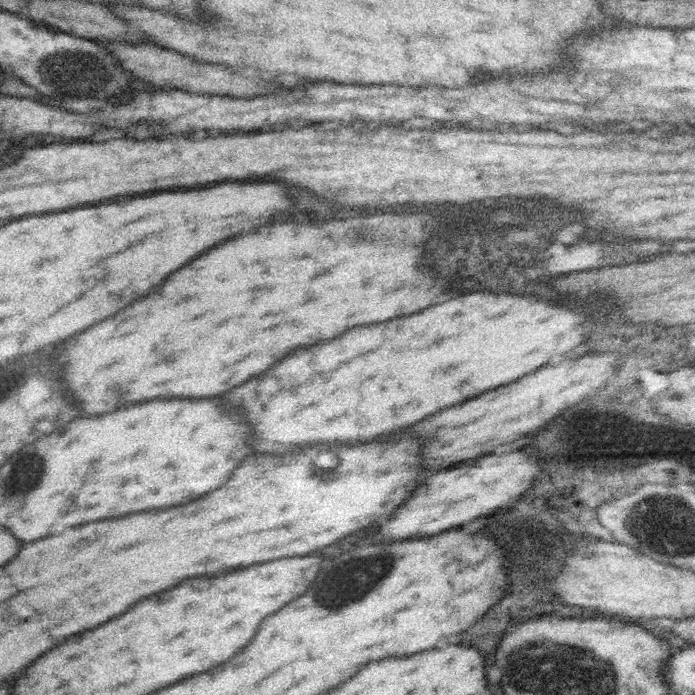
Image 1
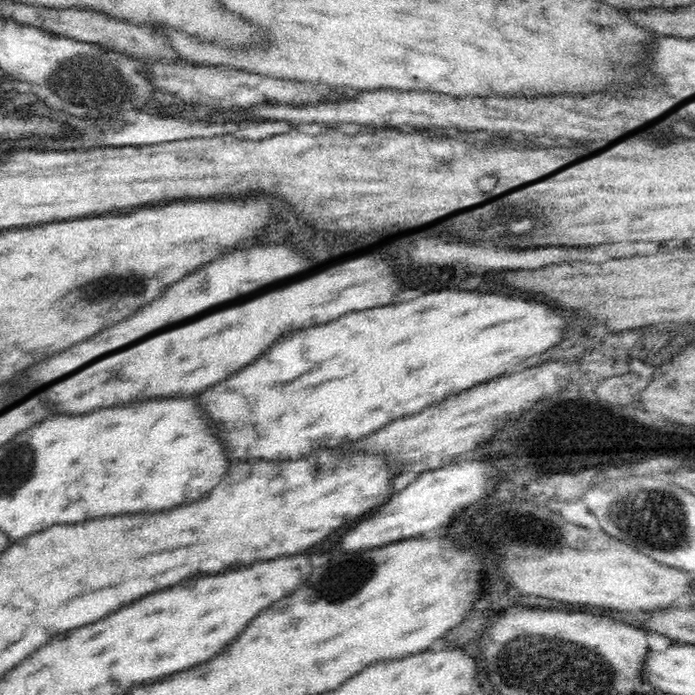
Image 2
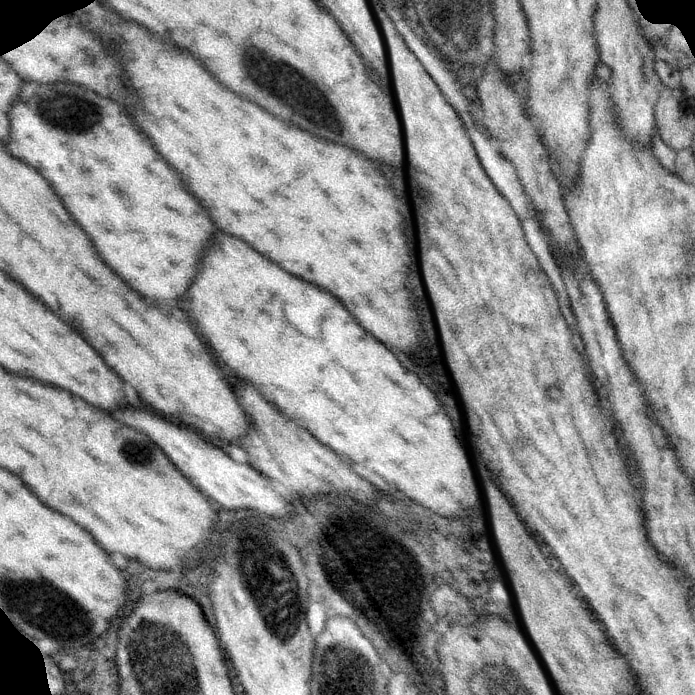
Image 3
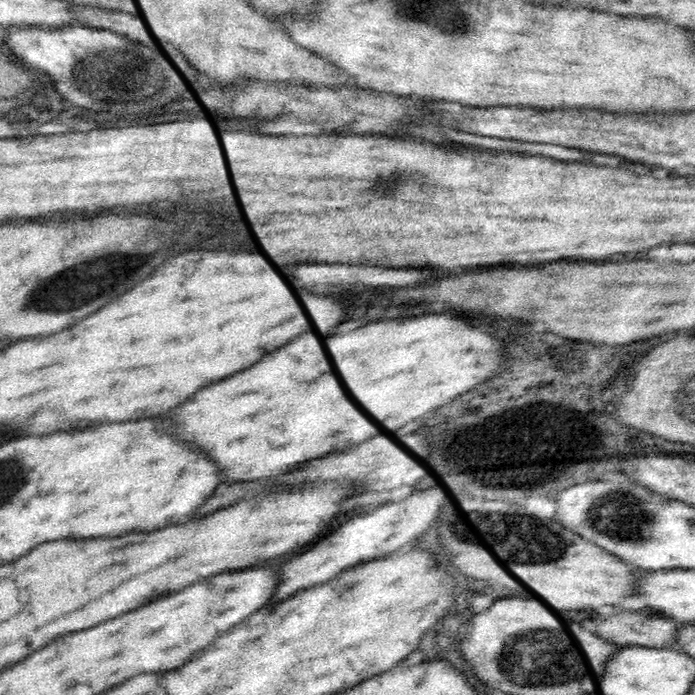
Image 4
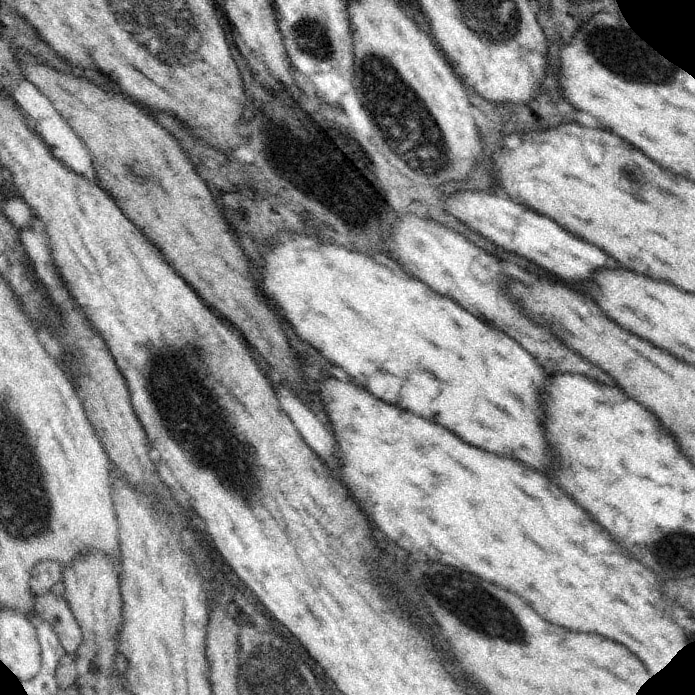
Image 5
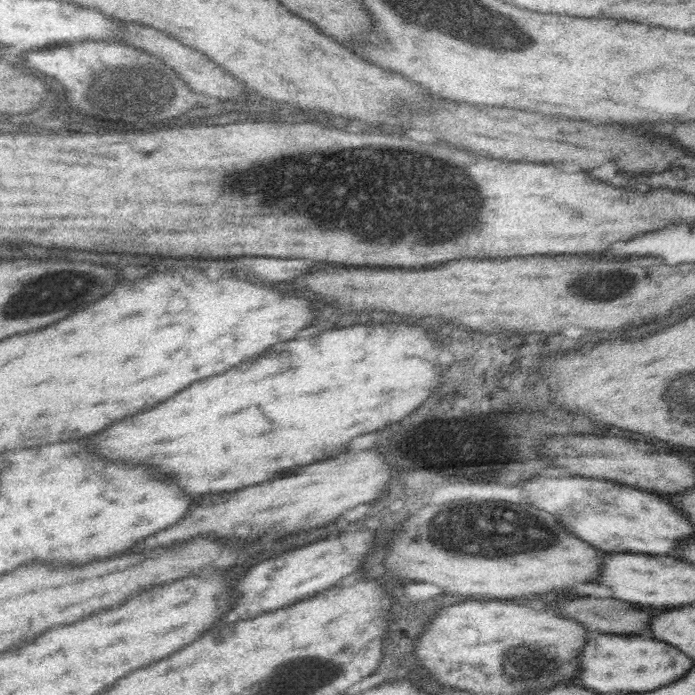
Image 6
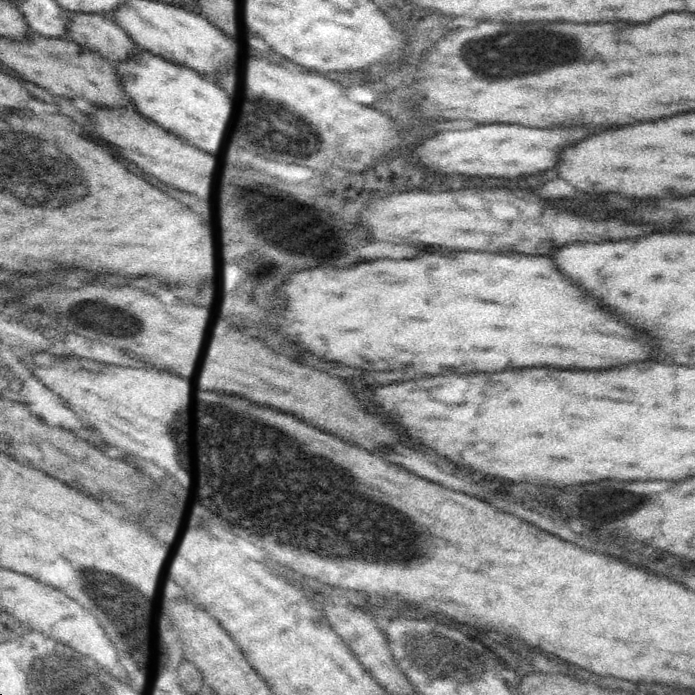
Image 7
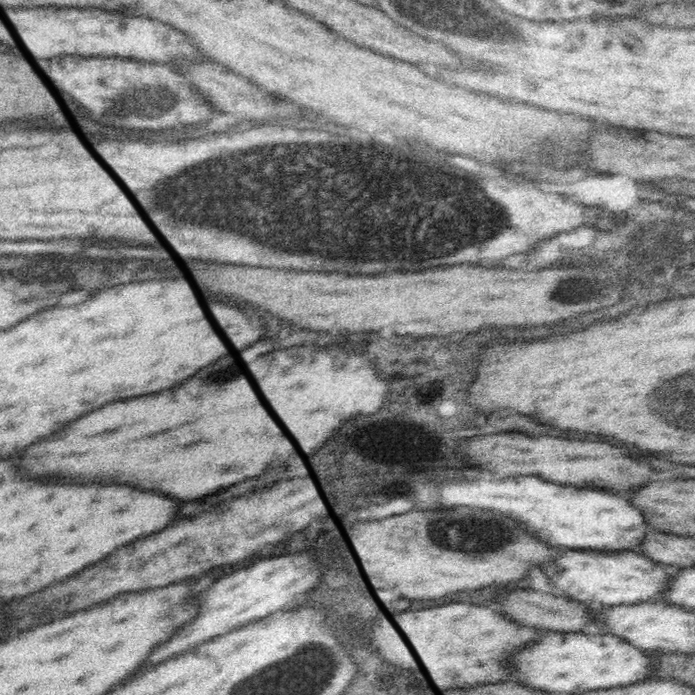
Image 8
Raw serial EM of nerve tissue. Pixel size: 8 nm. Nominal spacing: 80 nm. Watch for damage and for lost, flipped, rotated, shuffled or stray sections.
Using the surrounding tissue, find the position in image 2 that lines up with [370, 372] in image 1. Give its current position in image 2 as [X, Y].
[365, 362]

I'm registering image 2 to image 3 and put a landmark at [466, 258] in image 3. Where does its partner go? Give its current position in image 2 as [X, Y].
[333, 200]

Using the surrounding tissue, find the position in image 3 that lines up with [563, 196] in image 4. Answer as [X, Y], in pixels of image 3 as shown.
[575, 470]

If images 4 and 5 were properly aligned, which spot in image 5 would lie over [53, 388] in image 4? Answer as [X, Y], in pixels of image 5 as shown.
[565, 558]

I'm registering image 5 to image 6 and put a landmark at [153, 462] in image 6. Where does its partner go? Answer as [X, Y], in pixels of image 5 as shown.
[557, 432]

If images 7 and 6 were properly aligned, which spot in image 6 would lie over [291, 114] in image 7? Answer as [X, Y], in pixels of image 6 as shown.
[466, 549]

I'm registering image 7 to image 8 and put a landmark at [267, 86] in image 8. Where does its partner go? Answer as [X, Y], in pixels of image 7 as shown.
[314, 620]

